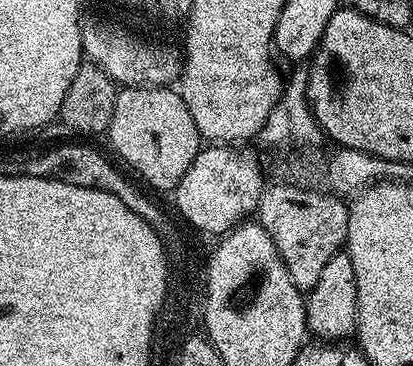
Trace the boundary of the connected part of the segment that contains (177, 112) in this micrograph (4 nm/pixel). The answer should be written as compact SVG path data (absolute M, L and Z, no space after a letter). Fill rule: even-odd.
M137 85L124 87L117 92L114 103L114 115L110 119L110 127L106 134L112 140L112 149L145 181L156 189L175 190L176 185L190 171L190 163L200 154L202 138L194 123L194 115L190 115L190 107L181 99L179 92L172 87L158 85Z

